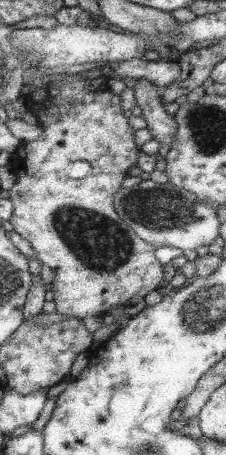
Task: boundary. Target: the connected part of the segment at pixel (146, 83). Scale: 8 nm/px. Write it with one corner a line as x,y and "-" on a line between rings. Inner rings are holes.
136,78
132,88
134,102
142,110
142,118
146,120
146,128
152,134
152,140
170,144
172,136
176,134
176,122
170,114
164,112
164,104
160,98
160,90
146,78

